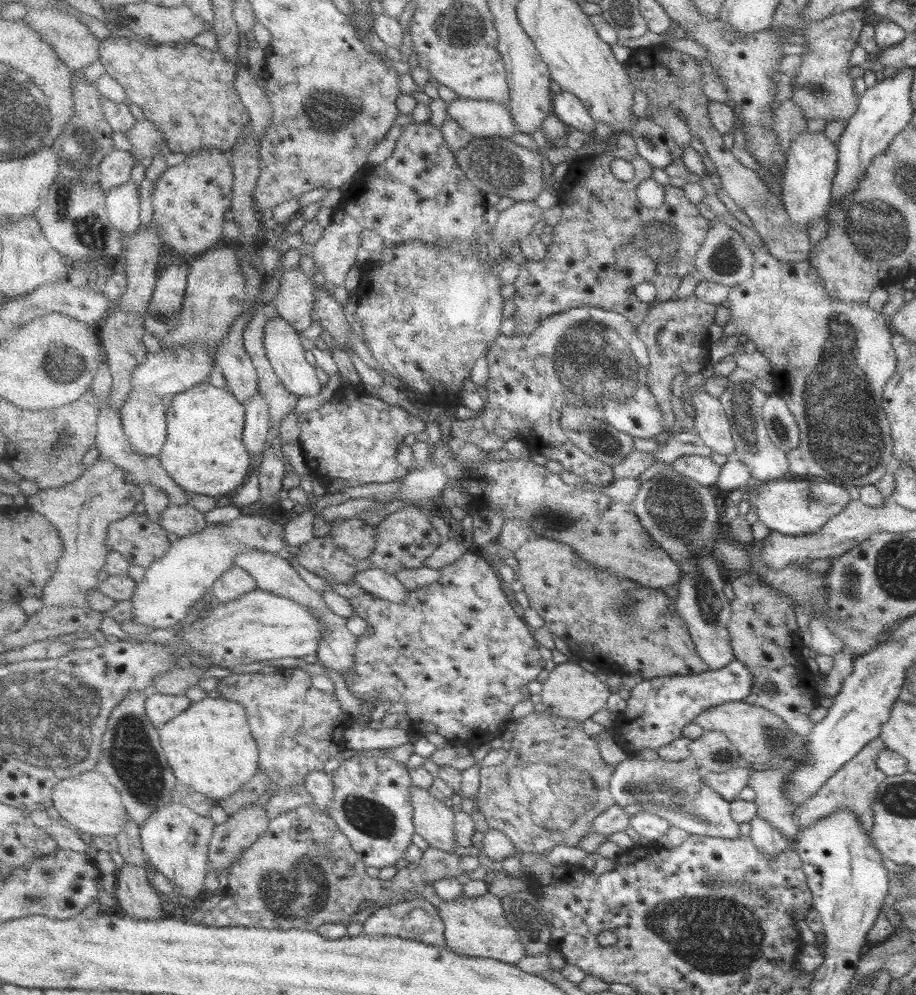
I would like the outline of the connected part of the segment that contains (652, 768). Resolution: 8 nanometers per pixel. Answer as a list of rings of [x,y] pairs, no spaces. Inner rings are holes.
[[[632,755],[616,767],[611,791],[616,803],[631,816],[648,814],[668,819],[672,825],[689,834],[706,837],[742,837],[730,814],[729,803],[703,781],[702,767],[694,761],[669,761],[660,757],[655,761]]]

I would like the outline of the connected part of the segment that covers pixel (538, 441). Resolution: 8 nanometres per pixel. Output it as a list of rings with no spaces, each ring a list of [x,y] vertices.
[[[587,306],[553,314],[542,323],[532,336],[502,335],[496,341],[487,357],[491,379],[486,386],[489,396],[481,415],[465,420],[456,418],[452,425],[452,435],[473,442],[486,452],[504,448],[510,438],[523,440],[531,453],[540,453],[548,459],[557,460],[564,466],[564,470],[574,473],[578,479],[586,479],[588,485],[594,488],[608,485],[615,479],[614,468],[586,453],[568,436],[564,409],[572,404],[583,408],[592,416],[636,438],[653,439],[665,432],[666,417],[651,389],[652,359],[649,346],[639,336],[639,328],[619,311]]]

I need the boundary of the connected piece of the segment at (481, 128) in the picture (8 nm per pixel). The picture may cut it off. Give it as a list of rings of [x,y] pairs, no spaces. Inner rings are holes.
[[[458,98],[448,103],[448,116],[474,136],[514,136],[519,127],[510,106],[487,100]]]

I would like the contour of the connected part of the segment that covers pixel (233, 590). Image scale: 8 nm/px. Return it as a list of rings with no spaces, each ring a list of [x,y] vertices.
[[[237,565],[235,569],[224,574],[212,590],[220,603],[233,602],[246,594],[259,590],[256,580],[248,570]]]

